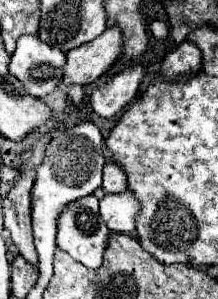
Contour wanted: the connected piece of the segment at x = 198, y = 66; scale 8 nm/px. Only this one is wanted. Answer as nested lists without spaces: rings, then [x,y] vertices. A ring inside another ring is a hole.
[[[182,42],[164,54],[162,74],[168,78],[198,74],[202,70],[202,52],[194,42]]]

